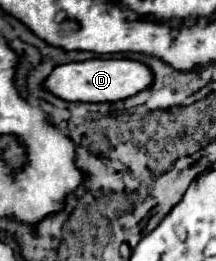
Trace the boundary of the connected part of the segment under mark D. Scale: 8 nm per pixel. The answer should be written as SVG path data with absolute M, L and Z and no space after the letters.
M88 59L76 63L56 65L52 73L42 83L42 89L64 101L82 101L82 103L102 103L102 101L120 101L136 95L152 83L152 71L140 61L132 59Z

